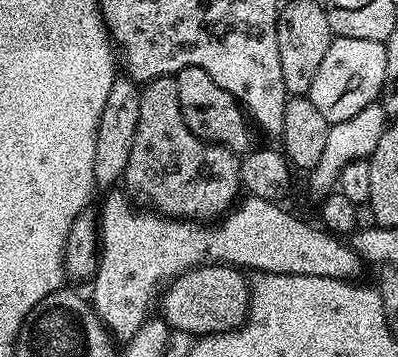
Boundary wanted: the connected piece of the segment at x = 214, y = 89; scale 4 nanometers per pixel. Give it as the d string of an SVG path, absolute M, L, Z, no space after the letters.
M195 66L184 68L174 78L174 83L180 96L180 112L188 128L197 138L219 146L226 146L235 152L246 152L251 149L251 127L248 125L247 115L238 105L237 100L228 92L224 92L224 88L220 88L220 84L216 84L216 80L212 80L212 76L204 72L204 68Z

